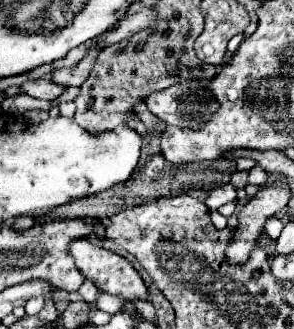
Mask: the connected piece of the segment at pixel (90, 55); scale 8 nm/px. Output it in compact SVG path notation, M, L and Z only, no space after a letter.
M102 43L90 47L90 49L86 51L84 59L82 59L78 65L74 65L74 67L64 67L64 69L56 69L56 71L52 73L52 81L58 83L58 85L64 85L64 87L82 85L84 79L88 77L90 69L94 67L94 61L96 61L100 49L102 49Z

